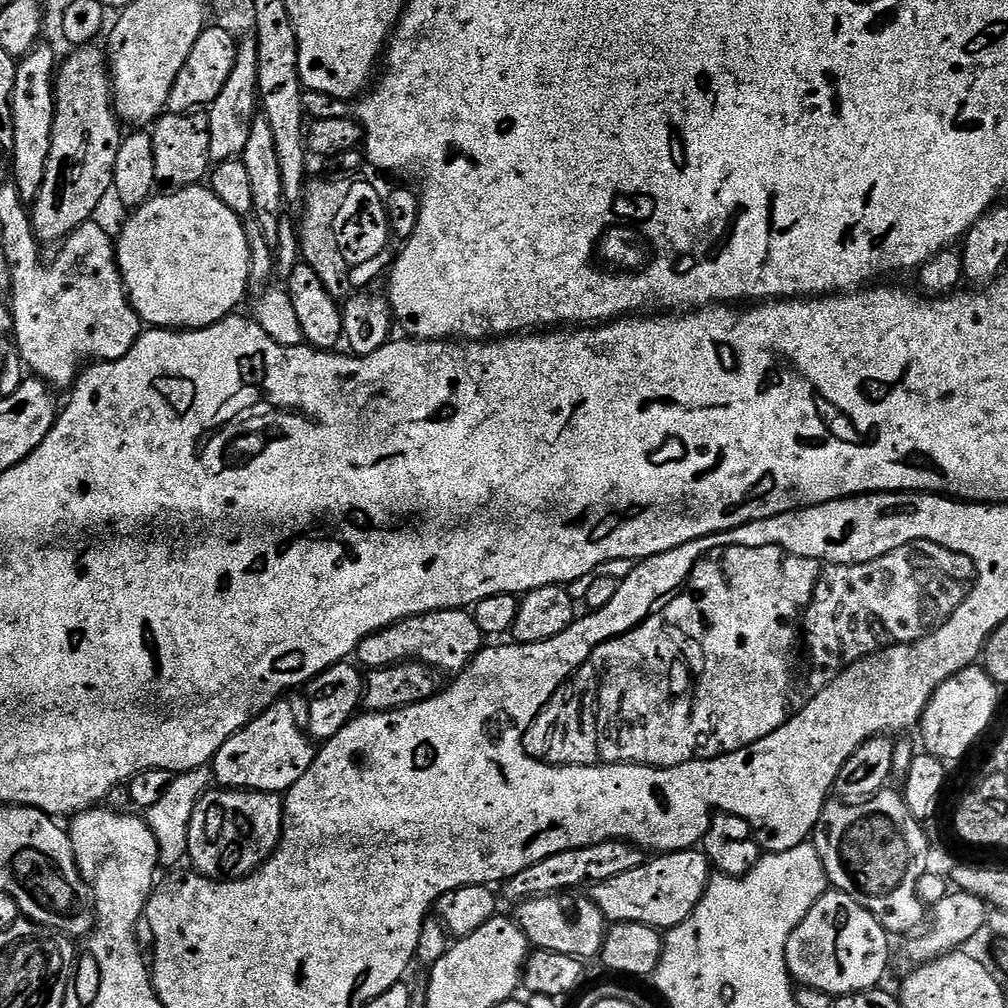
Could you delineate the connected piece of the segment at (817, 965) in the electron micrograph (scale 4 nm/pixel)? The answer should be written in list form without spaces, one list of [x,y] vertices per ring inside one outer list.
[[[829,890],[786,942],[788,975],[797,985],[829,992],[833,998],[864,992],[877,987],[888,968],[888,940],[890,934],[870,910],[844,892]]]

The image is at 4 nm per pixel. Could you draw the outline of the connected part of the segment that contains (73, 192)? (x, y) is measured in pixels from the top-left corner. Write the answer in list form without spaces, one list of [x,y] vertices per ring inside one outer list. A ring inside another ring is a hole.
[[[76,46],[68,57],[63,57],[54,77],[56,93],[56,117],[50,142],[50,158],[46,162],[46,178],[42,178],[42,190],[31,205],[32,230],[41,245],[59,245],[78,226],[89,223],[100,208],[104,195],[113,191],[114,161],[122,139],[121,121],[118,119],[112,98],[112,78],[110,65],[103,47]]]

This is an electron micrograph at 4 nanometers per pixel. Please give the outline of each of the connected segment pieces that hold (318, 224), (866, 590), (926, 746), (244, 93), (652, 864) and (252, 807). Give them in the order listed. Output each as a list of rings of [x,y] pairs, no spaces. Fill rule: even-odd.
[[[314,180],[307,185],[302,201],[305,212],[304,221],[300,220],[298,224],[300,255],[303,263],[310,265],[314,274],[322,278],[329,294],[336,301],[344,302],[353,294],[354,289],[350,282],[351,267],[342,258],[342,251],[338,248],[334,234],[334,218],[346,199],[350,184],[348,180]]]
[[[915,540],[912,544],[898,546],[895,555],[900,558],[904,556],[904,568],[896,568],[892,561],[895,560],[893,553],[890,552],[882,554],[882,558],[861,564],[823,565],[813,595],[824,600],[824,622],[822,628],[804,622],[804,632],[812,632],[812,640],[804,640],[804,648],[808,648],[808,668],[825,668],[828,676],[839,676],[845,668],[884,648],[912,644],[941,628],[972,592],[976,567],[970,558],[966,558],[966,554],[946,550],[946,546],[938,546],[934,542]]]
[[[973,666],[946,678],[946,682],[934,690],[918,725],[923,751],[945,762],[962,759],[991,726],[996,712],[996,691],[997,683],[983,666]]]
[[[248,34],[245,40],[241,39],[237,43],[234,70],[230,70],[230,78],[226,86],[222,86],[222,94],[214,98],[206,112],[210,122],[210,158],[213,165],[243,157],[246,142],[250,139],[250,130],[254,130],[254,122],[260,111],[258,46],[255,35]]]
[[[689,850],[666,852],[652,859],[634,870],[626,870],[626,874],[618,874],[618,878],[591,885],[590,898],[600,907],[605,920],[617,924],[638,922],[667,930],[690,918],[714,875],[707,856],[703,851]]]
[[[213,787],[207,791],[197,805],[194,806],[193,818],[189,824],[189,846],[187,859],[192,864],[191,867],[199,872],[201,876],[208,876],[211,880],[241,880],[243,876],[249,876],[251,872],[257,872],[269,858],[276,853],[276,847],[280,844],[280,835],[284,829],[284,801],[274,792],[250,792],[247,790],[237,790],[234,788]]]

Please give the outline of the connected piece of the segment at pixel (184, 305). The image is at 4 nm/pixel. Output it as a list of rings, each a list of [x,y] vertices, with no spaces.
[[[197,186],[195,188],[178,188],[169,191],[168,196],[153,195],[151,200],[140,205],[131,213],[132,216],[124,224],[124,229],[120,232],[120,237],[115,237],[116,264],[120,268],[120,276],[124,280],[124,288],[128,292],[128,300],[132,304],[132,309],[140,315],[141,321],[152,328],[162,328],[165,330],[191,330],[193,328],[208,328],[212,324],[217,324],[219,320],[233,315],[236,308],[248,296],[248,275],[250,274],[250,246],[246,238],[244,220],[230,210],[230,206],[222,203],[222,198],[213,194],[211,187]]]

